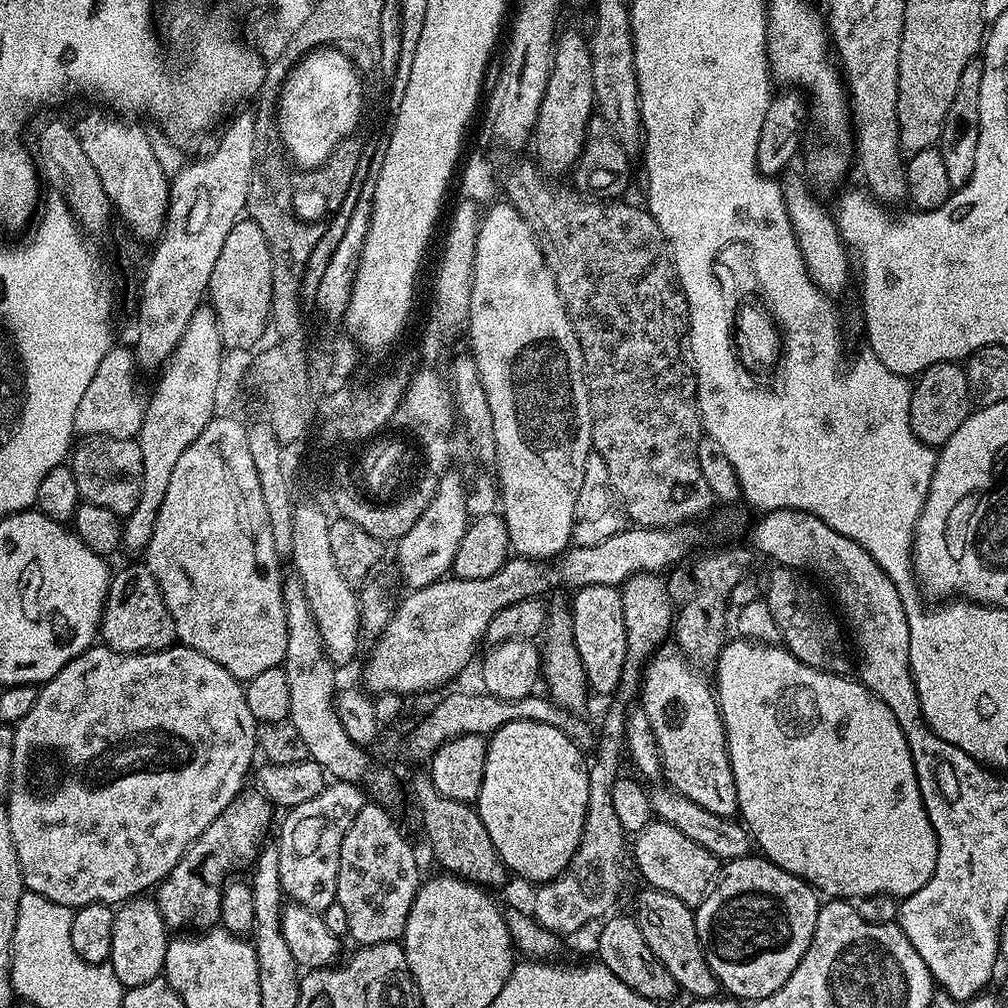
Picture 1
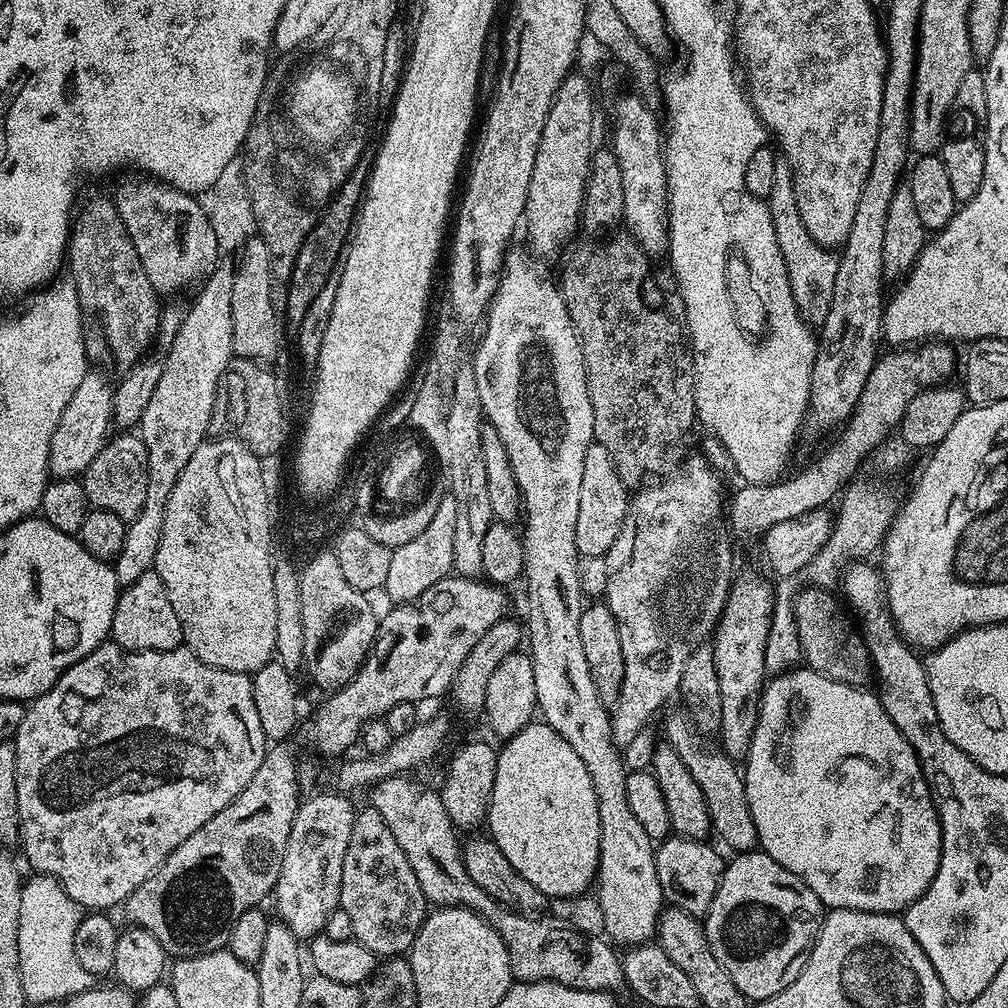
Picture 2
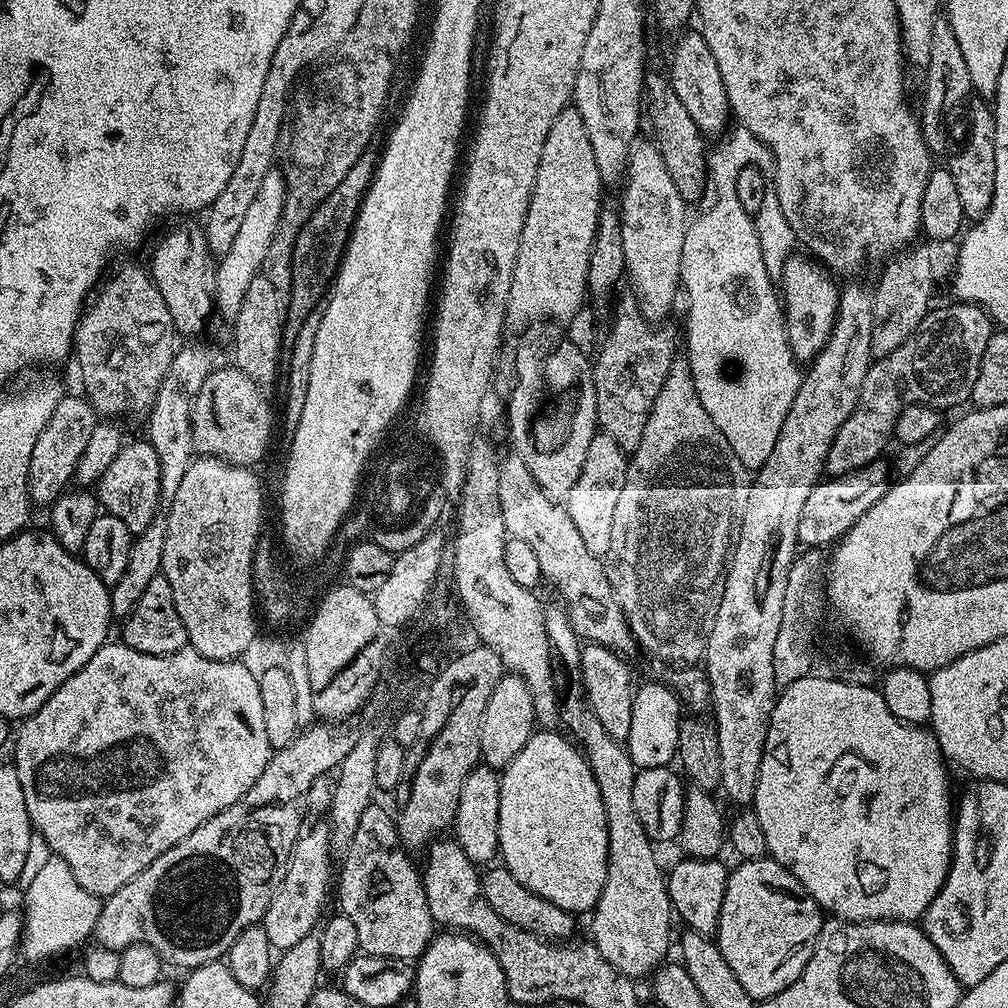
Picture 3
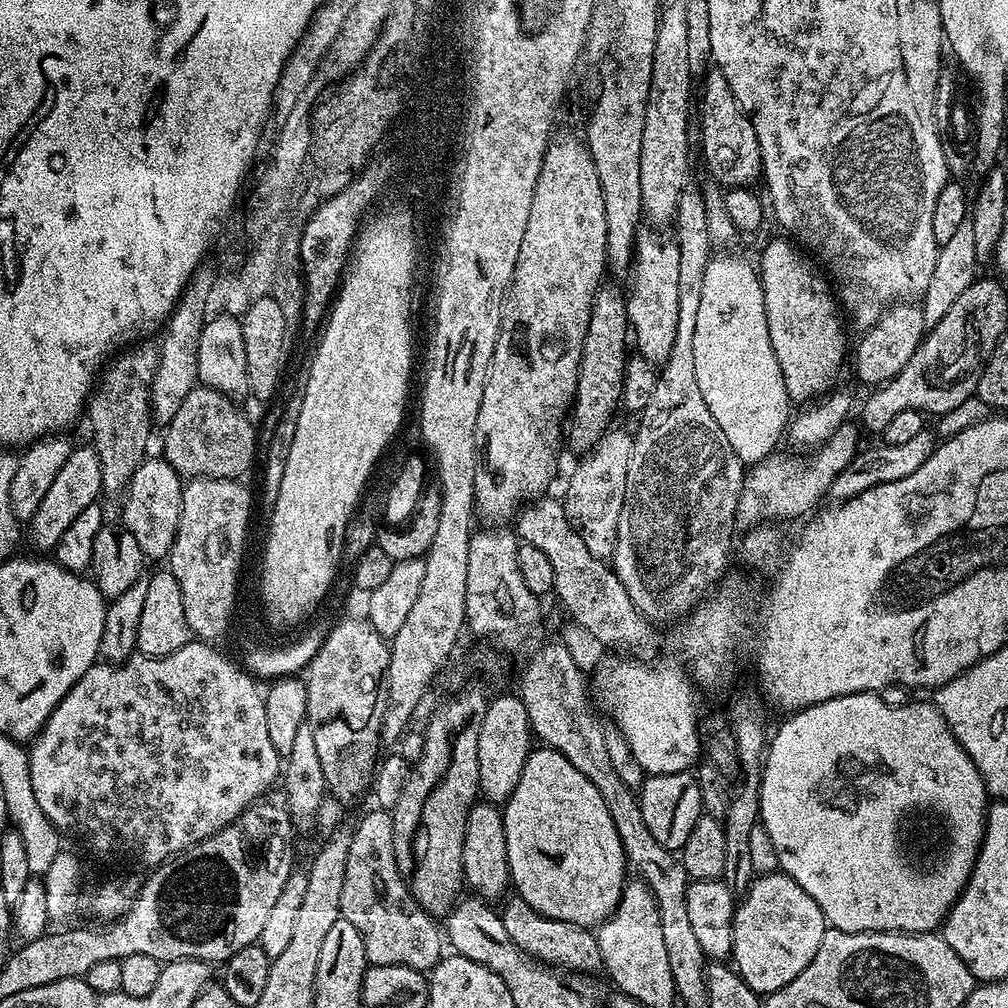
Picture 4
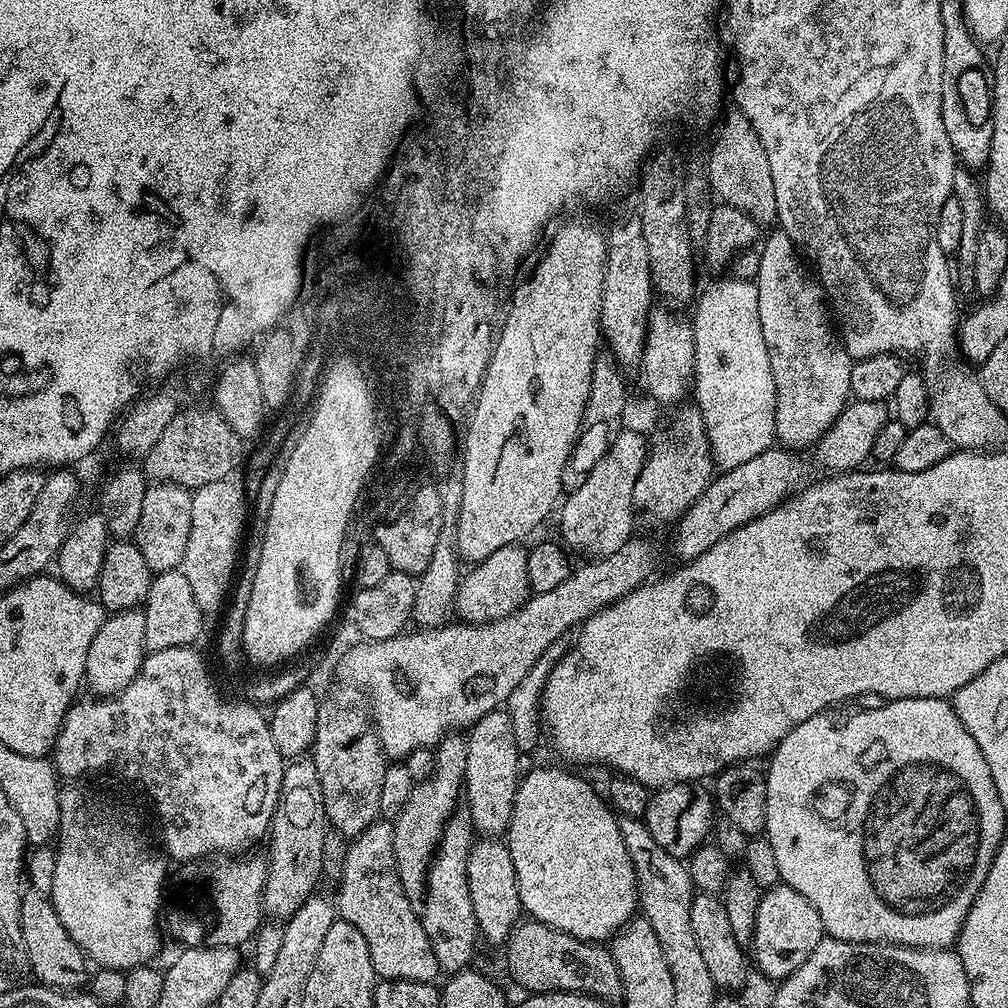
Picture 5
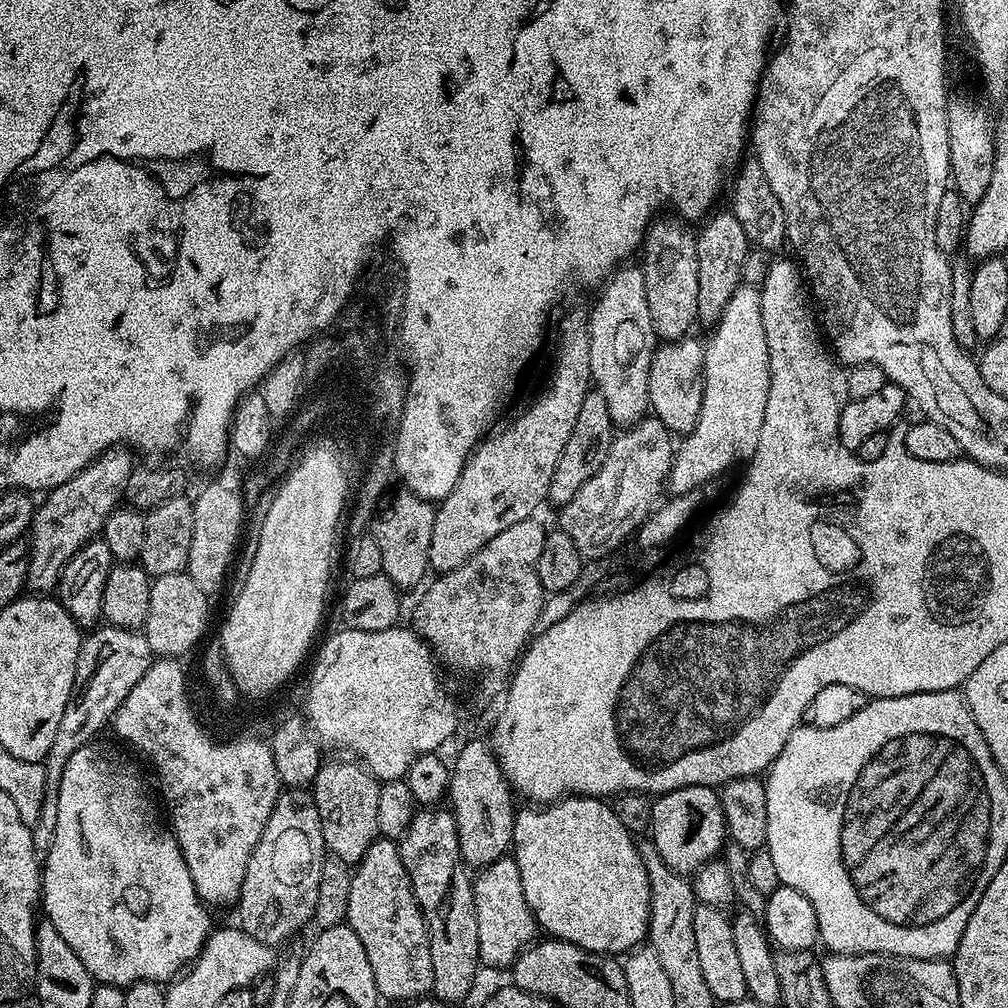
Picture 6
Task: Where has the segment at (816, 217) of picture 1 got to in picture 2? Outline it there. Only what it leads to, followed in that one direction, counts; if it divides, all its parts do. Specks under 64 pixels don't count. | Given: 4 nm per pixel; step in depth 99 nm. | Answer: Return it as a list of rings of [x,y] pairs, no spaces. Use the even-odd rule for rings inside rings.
[[[782,154],[777,155],[775,160],[773,189],[767,196],[766,203],[771,210],[771,218],[774,219],[778,248],[783,256],[785,275],[790,282],[796,307],[800,309],[800,316],[807,321],[809,327],[820,328],[830,310],[839,257],[831,249],[814,242],[806,230],[794,197],[792,167]]]

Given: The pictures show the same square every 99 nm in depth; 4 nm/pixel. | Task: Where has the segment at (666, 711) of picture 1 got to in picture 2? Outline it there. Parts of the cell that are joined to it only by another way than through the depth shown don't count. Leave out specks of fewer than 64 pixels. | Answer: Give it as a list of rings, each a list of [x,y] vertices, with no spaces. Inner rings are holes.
[[[677,710],[664,720],[663,739],[682,758],[690,770],[690,774],[698,781],[703,782],[706,806],[710,810],[712,832],[720,835],[733,849],[733,853],[753,851],[757,847],[754,818],[750,818],[750,806],[746,802],[746,786],[741,769],[733,757],[727,756],[722,750],[711,748],[711,743],[701,736],[692,724],[687,712]],[[708,780],[708,781],[707,781]]]

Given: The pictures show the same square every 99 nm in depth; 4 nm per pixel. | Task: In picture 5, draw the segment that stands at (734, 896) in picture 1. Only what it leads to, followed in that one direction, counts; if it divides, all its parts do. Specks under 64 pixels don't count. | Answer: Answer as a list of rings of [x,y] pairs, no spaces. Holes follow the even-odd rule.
[[[781,882],[761,895],[752,931],[750,956],[755,967],[756,964],[760,967],[762,975],[769,976],[773,982],[779,982],[798,970],[802,962],[806,962],[806,958],[810,958],[814,946],[818,946],[825,935],[818,910],[814,910],[814,906],[810,906],[810,902],[806,902],[806,898],[798,894],[798,890]]]

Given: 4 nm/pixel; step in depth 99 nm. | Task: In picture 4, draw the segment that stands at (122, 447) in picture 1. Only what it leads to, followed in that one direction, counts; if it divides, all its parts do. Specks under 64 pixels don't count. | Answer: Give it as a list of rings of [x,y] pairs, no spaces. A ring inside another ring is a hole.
[[[145,458],[134,470],[122,497],[124,517],[122,523],[130,534],[134,534],[138,546],[142,546],[145,557],[149,561],[163,561],[174,546],[174,538],[178,532],[178,522],[182,514],[182,494],[184,484],[179,472],[163,458]]]

